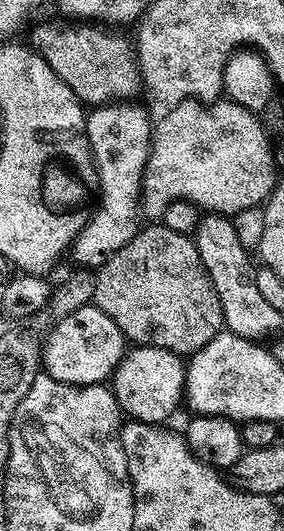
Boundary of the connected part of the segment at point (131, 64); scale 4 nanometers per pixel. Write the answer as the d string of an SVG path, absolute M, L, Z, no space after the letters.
M82 19L46 21L30 33L29 44L38 56L45 59L48 67L65 85L70 87L79 102L90 107L103 103L122 103L140 89L140 74L135 46L126 37L113 33L113 28Z

